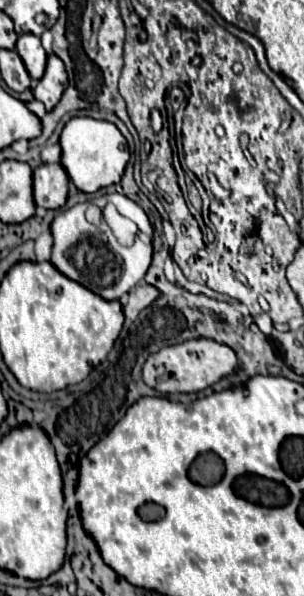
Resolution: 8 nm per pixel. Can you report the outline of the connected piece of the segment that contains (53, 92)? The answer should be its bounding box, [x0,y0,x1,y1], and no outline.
[33,53,67,111]

